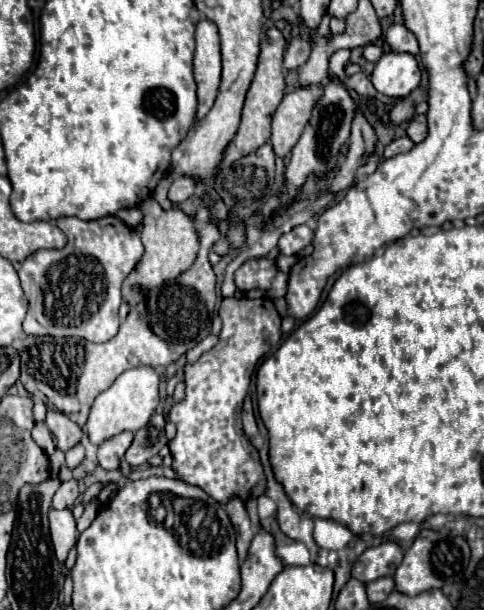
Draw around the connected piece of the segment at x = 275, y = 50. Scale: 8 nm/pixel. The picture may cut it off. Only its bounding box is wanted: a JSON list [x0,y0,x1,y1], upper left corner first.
[223,26,285,166]

